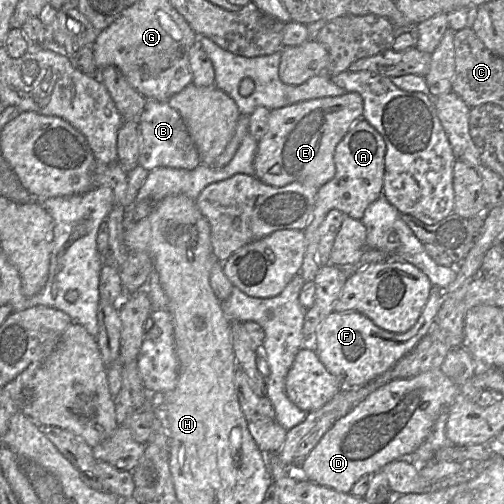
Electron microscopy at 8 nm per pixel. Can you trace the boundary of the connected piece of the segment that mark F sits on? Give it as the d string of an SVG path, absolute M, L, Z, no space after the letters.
M433 287L415 325L405 333L394 334L377 327L357 312L333 311L318 326L312 340L313 350L325 368L340 379L344 388L358 388L371 382L408 354L426 336L442 304L442 292Z

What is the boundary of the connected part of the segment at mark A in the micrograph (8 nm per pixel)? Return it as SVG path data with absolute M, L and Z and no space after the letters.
M363 117L354 123L336 146L334 151L335 175L318 189L312 216L303 231L306 249L300 273L305 281L313 280L321 266L318 261L318 229L327 213L336 209L345 216L362 220L367 207L383 195L385 154L386 144L383 137Z

